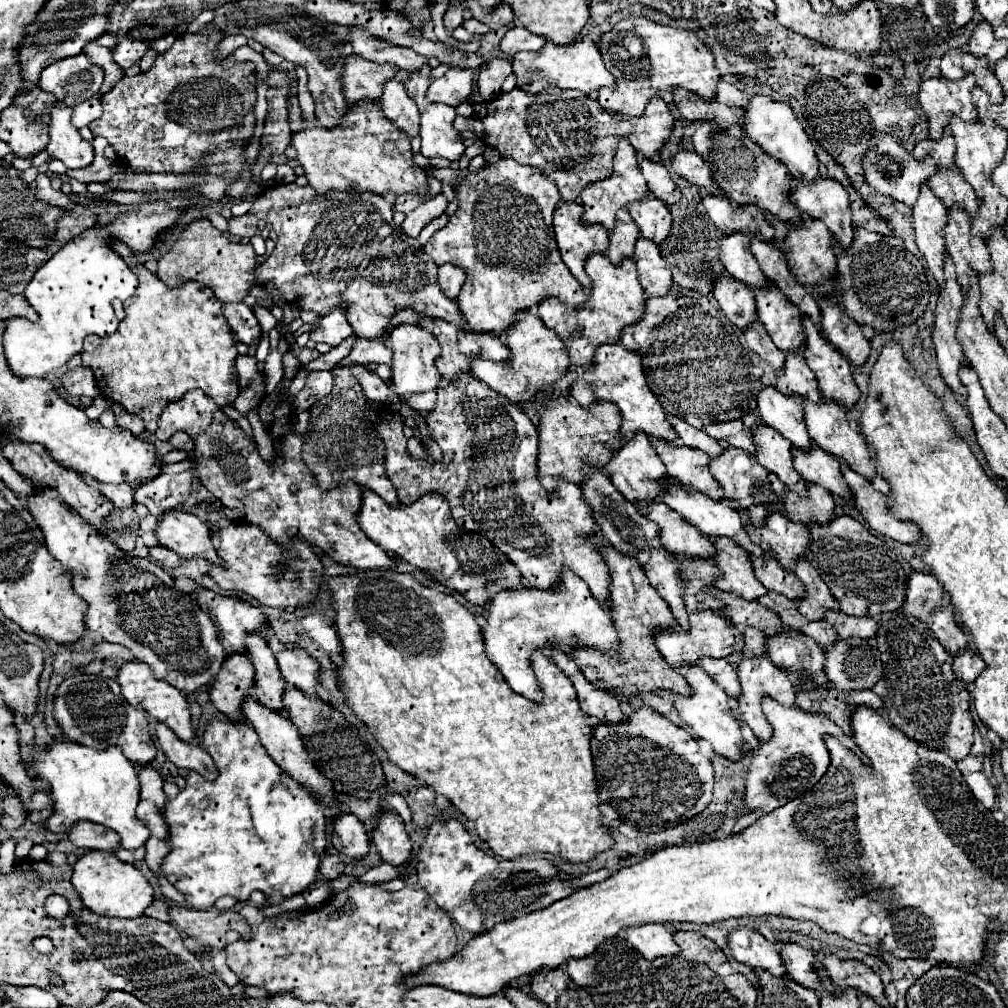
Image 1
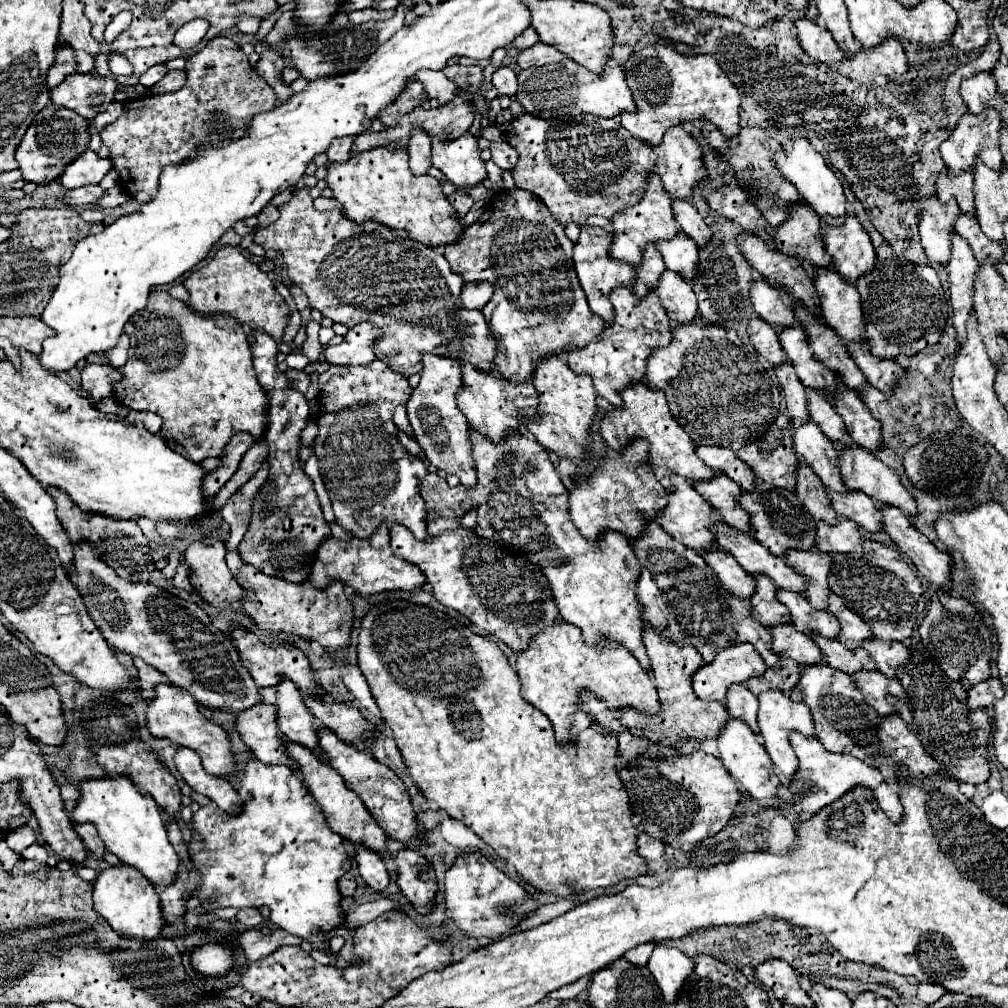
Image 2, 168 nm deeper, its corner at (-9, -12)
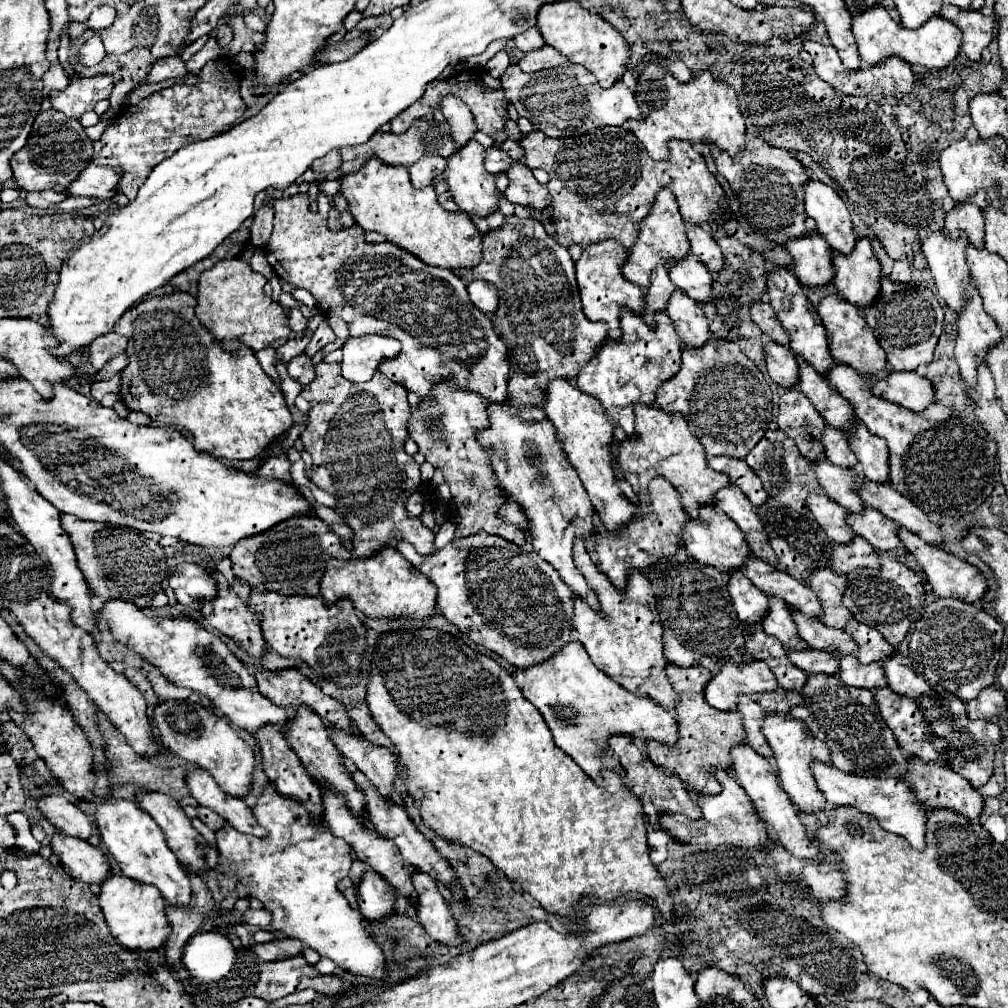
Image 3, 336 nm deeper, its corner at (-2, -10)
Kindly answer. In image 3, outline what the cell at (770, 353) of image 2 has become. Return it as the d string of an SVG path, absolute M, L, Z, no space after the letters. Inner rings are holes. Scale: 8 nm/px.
M767 342L763 350L765 350L767 372L773 378L773 382L777 382L779 386L793 386L795 378L799 378L795 354L777 342Z

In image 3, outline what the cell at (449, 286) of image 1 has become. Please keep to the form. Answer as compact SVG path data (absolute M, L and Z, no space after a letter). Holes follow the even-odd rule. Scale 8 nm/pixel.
M473 280L467 284L467 292L471 302L485 314L493 314L497 308L497 290L491 286L491 282L485 280Z

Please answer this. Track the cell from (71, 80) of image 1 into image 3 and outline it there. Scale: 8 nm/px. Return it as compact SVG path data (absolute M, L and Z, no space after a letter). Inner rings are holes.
M99 74L93 78L73 78L69 86L61 92L51 92L51 106L65 116L81 118L85 112L91 112L95 104L103 98L109 98L113 90L113 78Z

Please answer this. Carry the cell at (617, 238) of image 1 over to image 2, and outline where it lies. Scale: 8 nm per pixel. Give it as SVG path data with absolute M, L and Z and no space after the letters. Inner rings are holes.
M648 246L642 254L642 264L636 268L636 284L634 284L632 292L638 298L646 296L650 290L658 288L658 280L660 280L662 272L666 272L662 254L654 246Z

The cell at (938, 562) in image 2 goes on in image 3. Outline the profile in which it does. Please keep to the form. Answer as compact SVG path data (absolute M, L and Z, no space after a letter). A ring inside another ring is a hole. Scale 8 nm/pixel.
M899 528L899 540L901 540L901 544L915 556L919 568L925 572L925 576L927 576L933 592L935 592L939 598L959 598L959 600L971 604L971 602L979 600L979 598L985 594L985 588L987 588L985 578L983 578L983 574L981 574L975 566L959 560L957 556L945 552L943 548L939 548L939 546L935 546L935 544L927 544L927 542L921 540L917 534L913 534L913 532L905 530L905 528Z

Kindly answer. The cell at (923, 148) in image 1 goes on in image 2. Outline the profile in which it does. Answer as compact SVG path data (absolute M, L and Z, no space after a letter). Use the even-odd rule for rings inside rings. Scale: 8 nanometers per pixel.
M962 172L958 176L946 174L940 176L938 182L938 198L946 204L950 198L958 202L960 210L968 216L974 216L974 178L970 172Z

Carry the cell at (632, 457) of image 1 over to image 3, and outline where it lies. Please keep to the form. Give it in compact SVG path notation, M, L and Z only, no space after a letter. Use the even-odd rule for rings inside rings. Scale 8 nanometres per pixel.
M711 504L701 506L699 516L689 518L685 522L679 538L691 558L695 558L699 564L711 564L721 572L741 568L743 558L747 558L747 554L751 554L747 542L743 542L743 532L735 526L735 522L731 522L731 518L727 518L725 514L719 514L715 510L715 506L711 506Z

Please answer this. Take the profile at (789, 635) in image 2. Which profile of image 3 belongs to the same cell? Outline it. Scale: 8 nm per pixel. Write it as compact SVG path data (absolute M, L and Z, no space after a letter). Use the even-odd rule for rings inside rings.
M815 648L789 650L787 656L797 668L805 670L807 674L817 674L817 672L835 674L835 670L839 670L835 654L827 652L827 650L815 650Z

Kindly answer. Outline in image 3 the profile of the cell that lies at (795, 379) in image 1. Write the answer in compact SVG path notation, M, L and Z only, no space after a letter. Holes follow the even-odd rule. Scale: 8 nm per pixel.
M827 424L821 432L821 442L825 448L825 456L831 458L831 462L835 462L837 466L855 466L857 464L857 458L855 458L853 450L849 448L843 430L837 430Z

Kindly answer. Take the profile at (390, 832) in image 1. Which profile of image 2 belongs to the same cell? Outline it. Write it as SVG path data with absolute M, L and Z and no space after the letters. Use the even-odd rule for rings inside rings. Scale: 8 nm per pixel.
M410 848L396 854L396 864L398 864L398 886L404 892L404 896L410 900L410 904L414 904L414 908L420 914L432 912L434 898L438 892L432 864Z

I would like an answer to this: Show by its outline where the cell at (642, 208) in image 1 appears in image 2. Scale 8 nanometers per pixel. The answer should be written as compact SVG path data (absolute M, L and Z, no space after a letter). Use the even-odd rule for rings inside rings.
M678 234L674 240L658 242L658 252L664 256L668 270L684 276L688 282L698 276L698 246L686 234Z

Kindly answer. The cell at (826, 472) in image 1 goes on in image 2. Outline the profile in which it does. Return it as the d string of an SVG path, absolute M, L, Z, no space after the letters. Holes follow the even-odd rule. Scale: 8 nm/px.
M828 490L828 494L838 516L846 516L854 520L858 526L862 526L870 534L876 534L884 528L880 506L872 498L868 498L864 492L838 494L838 492Z

